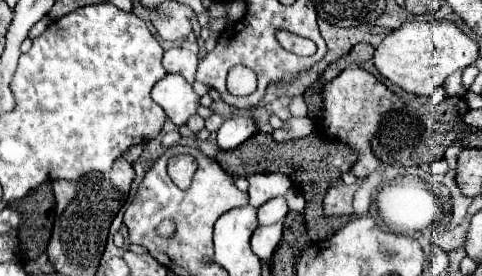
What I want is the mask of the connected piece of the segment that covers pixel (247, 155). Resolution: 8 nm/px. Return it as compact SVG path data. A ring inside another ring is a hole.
M256 133L254 137L250 137L248 141L244 141L240 147L236 147L232 151L218 151L216 159L222 165L222 169L226 173L230 173L232 177L248 177L252 173L272 173L272 171L284 173L286 177L298 175L300 191L302 191L306 201L303 216L308 235L312 241L322 241L324 237L334 235L346 221L346 217L328 217L326 219L324 211L322 211L322 197L324 197L330 181L348 173L356 161L356 153L338 141L328 143L328 141L320 139L316 133L312 133L312 135L306 135L302 139L278 145L272 139L272 135ZM298 161L300 161L300 165L298 165Z

